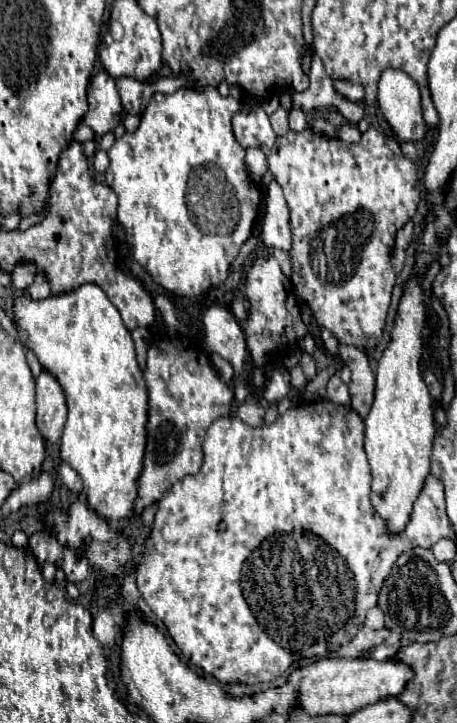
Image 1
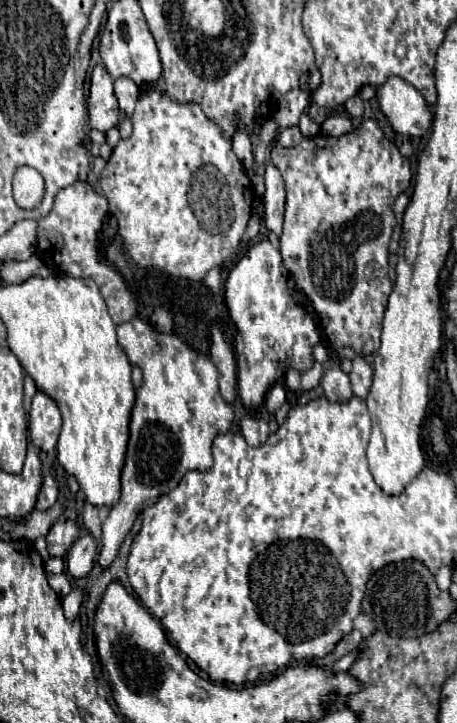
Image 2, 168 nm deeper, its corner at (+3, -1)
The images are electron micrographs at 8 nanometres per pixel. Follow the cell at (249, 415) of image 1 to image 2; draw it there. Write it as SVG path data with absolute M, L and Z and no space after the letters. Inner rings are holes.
M246 416L246 418L242 418L240 428L242 428L242 434L250 446L260 446L268 436L268 424L262 418Z

